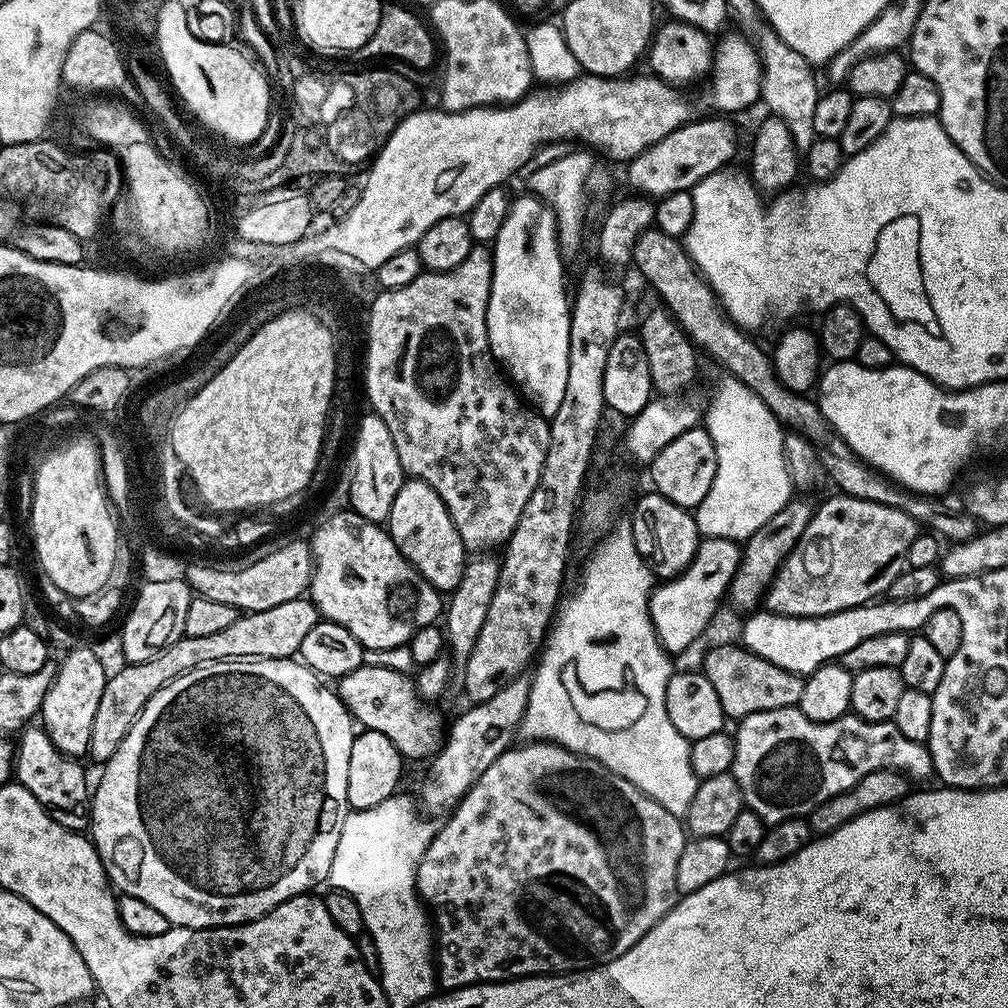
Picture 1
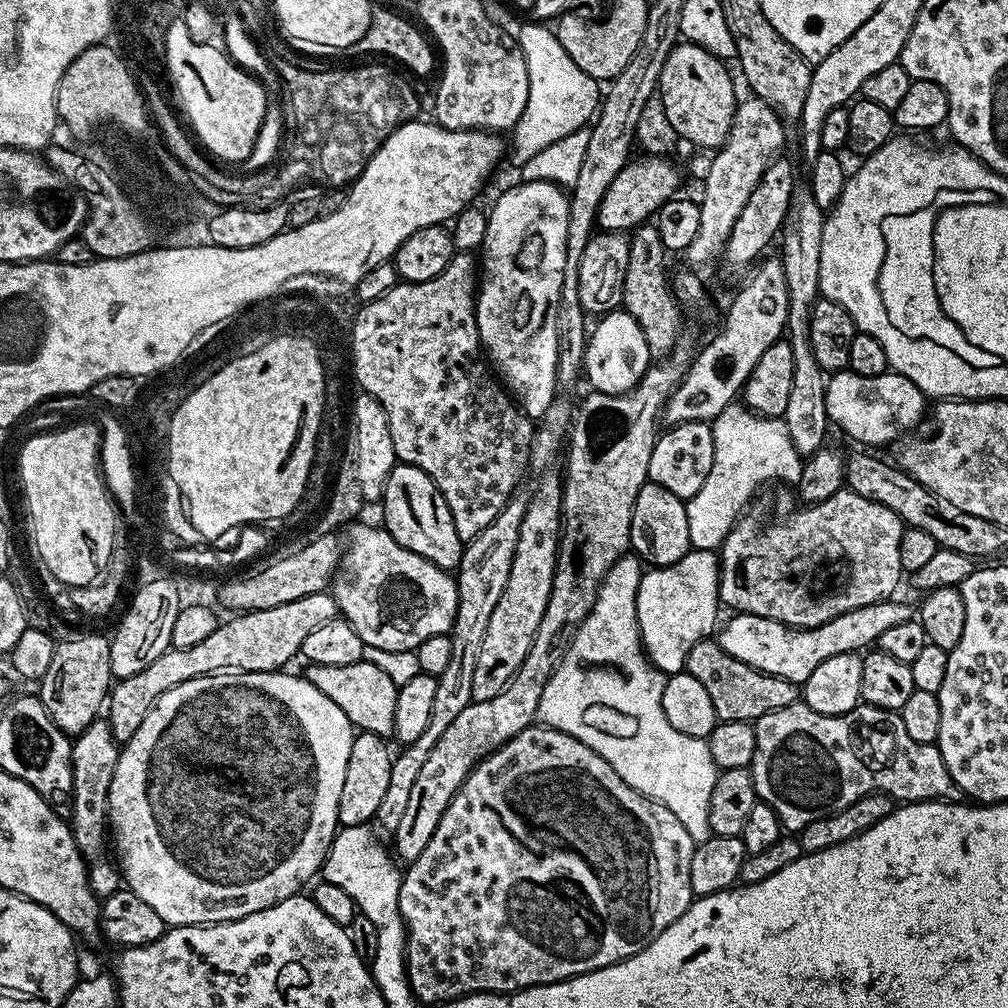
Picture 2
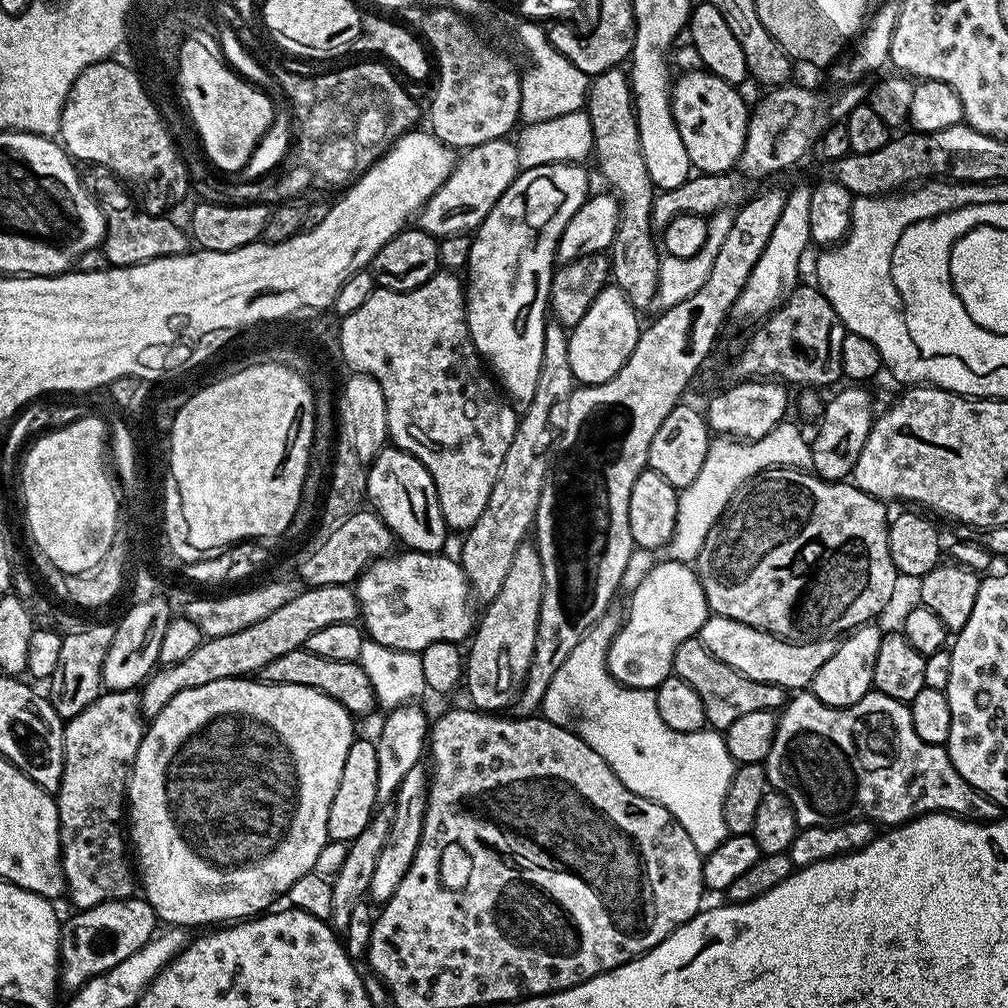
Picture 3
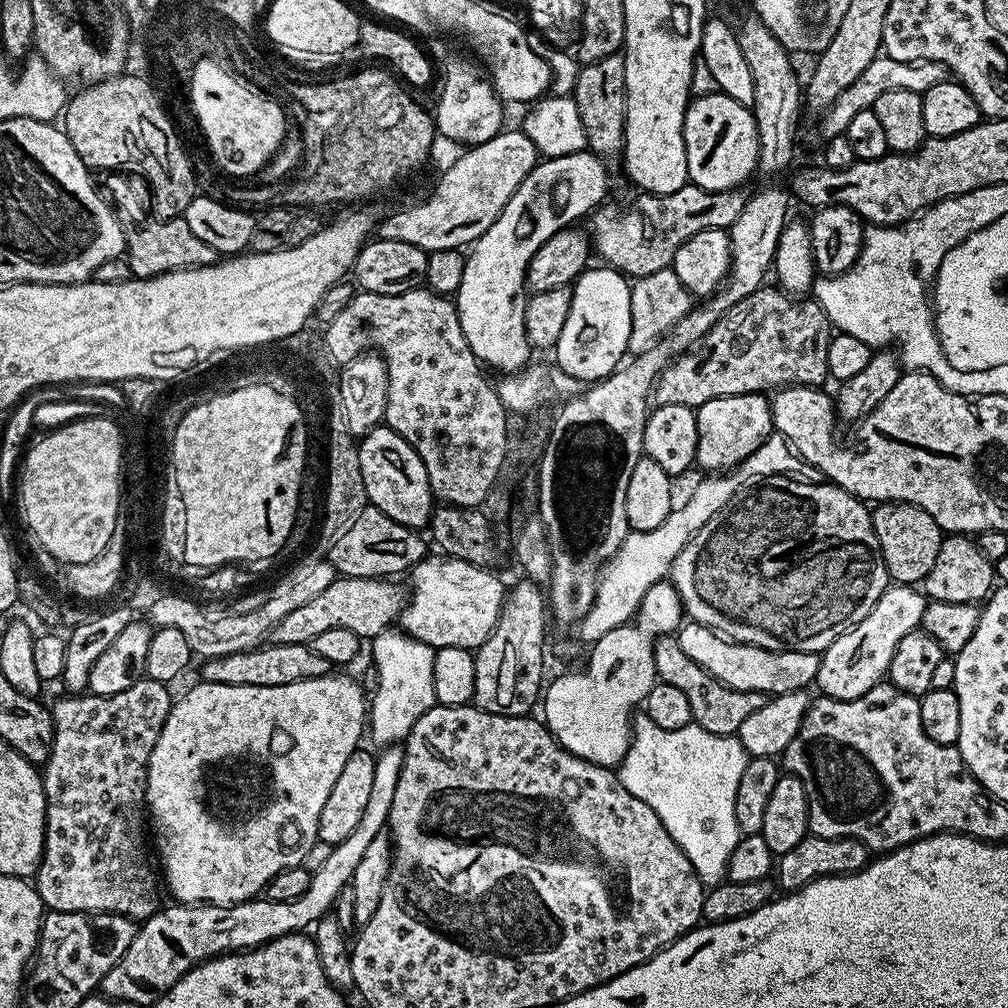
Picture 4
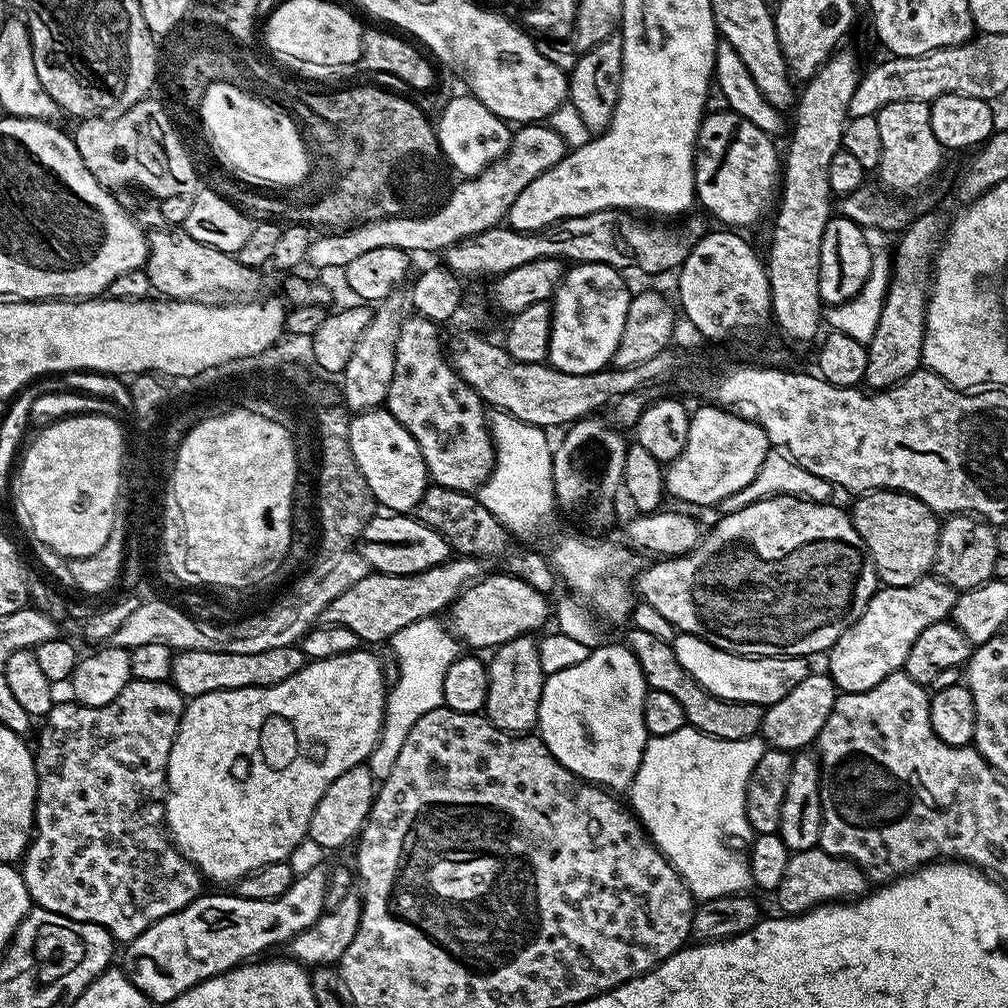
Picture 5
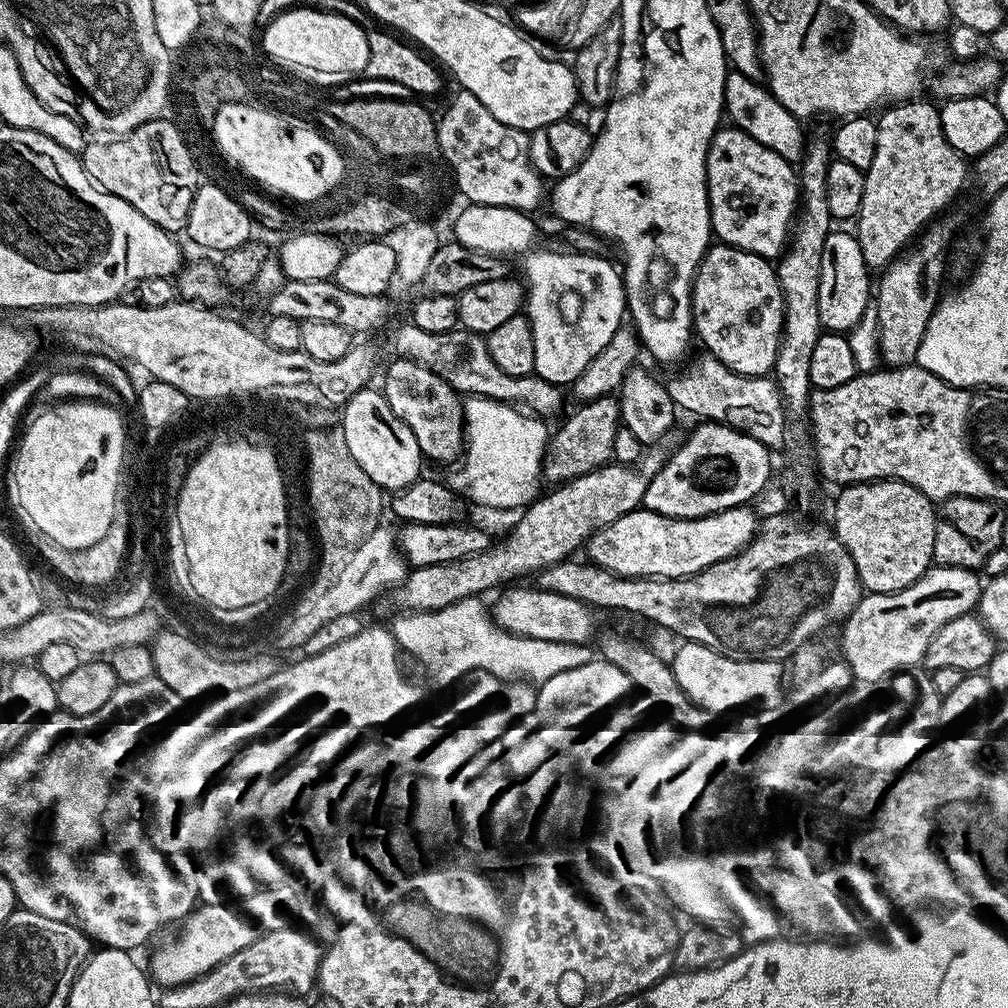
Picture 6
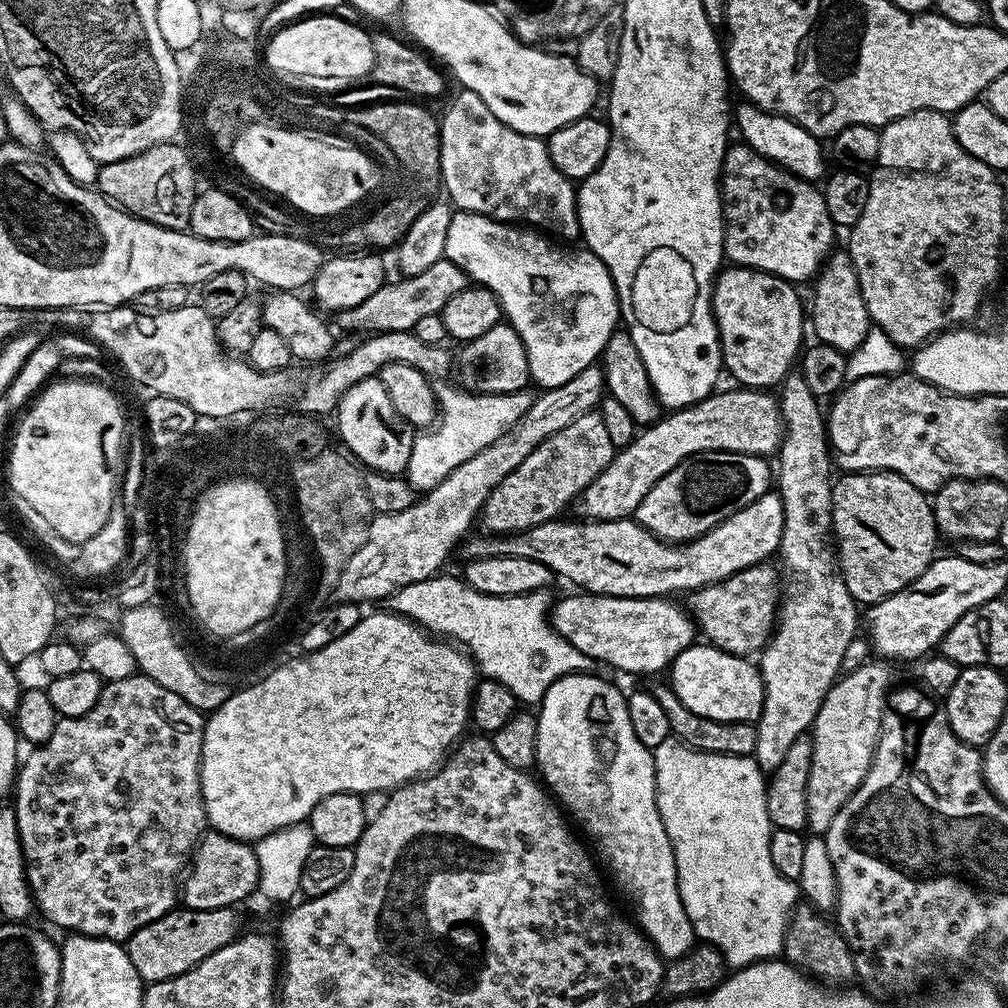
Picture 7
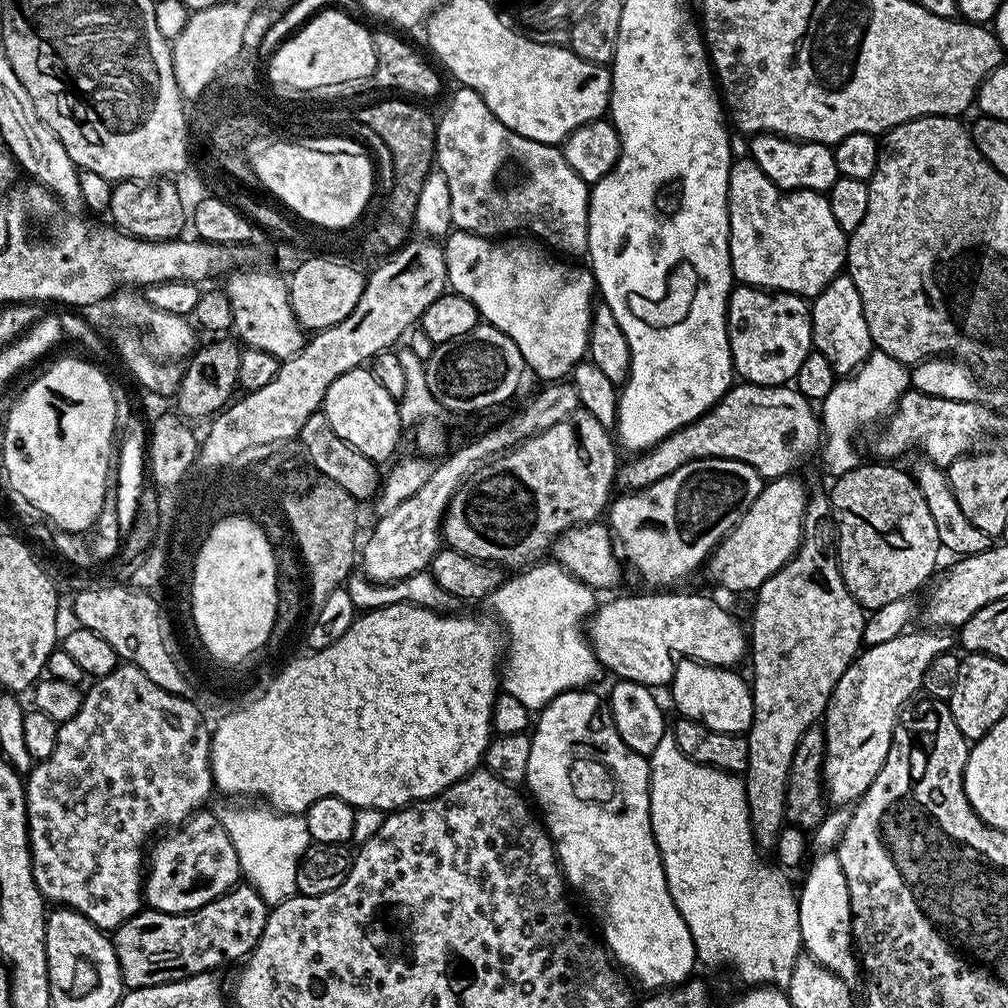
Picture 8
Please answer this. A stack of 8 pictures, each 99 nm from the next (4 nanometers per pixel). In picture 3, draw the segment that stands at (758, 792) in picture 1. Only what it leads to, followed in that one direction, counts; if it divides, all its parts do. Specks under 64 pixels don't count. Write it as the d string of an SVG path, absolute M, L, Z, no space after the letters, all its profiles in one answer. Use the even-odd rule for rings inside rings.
M811 690L797 691L779 713L774 742L770 746L770 754L764 760L763 766L764 773L768 776L769 789L780 792L789 800L796 815L796 823L800 828L847 824L850 820L870 820L880 826L895 826L909 824L911 820L916 819L917 816L925 816L927 812L951 812L954 816L975 818L981 822L991 822L1001 819L1002 816L1002 810L993 800L987 800L985 796L975 792L966 782L966 778L962 778L962 774L958 774L958 770L954 770L954 762L950 762L950 754L945 745L922 742L922 738L918 738L918 734L914 730L914 718L910 718L910 710L905 701L886 698L886 694L875 690L868 692L861 700L851 704L849 708L831 708L823 704Z

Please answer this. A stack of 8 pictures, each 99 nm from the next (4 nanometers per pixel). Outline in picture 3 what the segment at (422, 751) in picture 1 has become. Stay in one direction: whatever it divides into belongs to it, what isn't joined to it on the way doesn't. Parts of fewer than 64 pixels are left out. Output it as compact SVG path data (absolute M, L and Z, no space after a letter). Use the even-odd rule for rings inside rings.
M307 646L298 650L290 650L290 654L282 654L282 658L274 658L258 674L265 684L293 684L294 686L310 686L330 698L334 698L353 717L360 718L374 708L372 686L366 674L357 662L334 662L330 658L318 658Z

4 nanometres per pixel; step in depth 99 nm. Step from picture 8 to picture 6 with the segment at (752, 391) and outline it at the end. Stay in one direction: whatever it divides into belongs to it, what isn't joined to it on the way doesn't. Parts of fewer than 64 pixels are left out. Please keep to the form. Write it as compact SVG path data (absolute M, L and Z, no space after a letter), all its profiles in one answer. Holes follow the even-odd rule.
M645 455L635 466L619 462L609 462L602 468L596 468L593 472L587 472L581 476L575 476L564 484L553 487L552 492L545 491L543 495L532 501L519 513L520 521L512 528L512 533L501 544L493 543L484 552L475 552L461 560L454 562L438 562L434 566L422 566L412 568L400 584L394 588L396 604L400 610L408 612L433 612L439 608L450 606L459 600L465 600L471 596L483 597L484 592L491 588L499 589L507 585L518 576L535 574L542 568L548 568L551 564L559 564L561 560L569 559L573 554L585 547L588 541L598 530L610 526L610 522L618 522L626 514L636 511L644 502L644 495L650 486L652 477L660 471L661 457Z

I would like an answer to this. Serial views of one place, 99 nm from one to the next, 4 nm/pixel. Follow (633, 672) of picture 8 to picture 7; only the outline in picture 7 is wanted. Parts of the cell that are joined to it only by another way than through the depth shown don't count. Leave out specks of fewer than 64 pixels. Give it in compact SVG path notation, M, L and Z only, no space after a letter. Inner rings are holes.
M576 594L580 596L564 596L560 601L553 603L550 608L550 619L552 628L562 638L566 638L566 642L570 642L570 646L574 646L578 650L582 650L582 654L589 656L594 662L600 660L604 664L609 664L612 668L617 668L620 672L660 672L669 667L682 650L686 650L697 639L698 632L694 627L694 621L683 607L680 608L668 598L645 598L643 596L593 596L591 594Z

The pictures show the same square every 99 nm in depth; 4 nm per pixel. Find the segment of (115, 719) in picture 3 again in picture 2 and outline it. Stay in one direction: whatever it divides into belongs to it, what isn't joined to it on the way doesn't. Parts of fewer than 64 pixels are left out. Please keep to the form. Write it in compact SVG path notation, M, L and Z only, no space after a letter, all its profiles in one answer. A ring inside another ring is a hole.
M98 718L82 735L72 740L72 795L70 797L72 816L70 815L70 827L78 850L83 854L85 861L92 862L88 864L88 881L93 892L100 898L121 891L122 888L122 877L119 867L115 863L94 864L92 861L102 859L104 856L104 847L109 847L110 844L108 837L110 832L110 825L108 823L108 791L110 790L112 775L116 769L116 759L119 756L120 748L117 745L114 734L110 730L107 719Z

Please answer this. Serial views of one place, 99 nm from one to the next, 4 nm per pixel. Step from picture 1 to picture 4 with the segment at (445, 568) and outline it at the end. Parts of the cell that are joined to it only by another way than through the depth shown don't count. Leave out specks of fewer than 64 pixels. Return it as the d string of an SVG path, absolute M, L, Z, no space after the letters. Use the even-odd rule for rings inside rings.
M387 426L375 428L359 441L360 465L362 466L362 482L366 486L369 505L382 514L394 518L407 528L424 530L434 511L432 487L426 474L426 466L422 458L395 430Z

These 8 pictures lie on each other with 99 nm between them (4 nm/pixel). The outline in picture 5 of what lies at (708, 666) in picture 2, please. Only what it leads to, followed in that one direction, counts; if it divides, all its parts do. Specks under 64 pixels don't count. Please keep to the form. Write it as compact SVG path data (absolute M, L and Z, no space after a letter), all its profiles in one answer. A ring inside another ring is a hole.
M644 628L630 629L626 643L642 666L642 674L649 689L662 690L673 696L682 706L685 721L691 727L719 740L741 740L759 733L765 705L723 700L710 694L702 685L694 682L694 678L690 678L690 674L686 674L686 670L682 670L671 643L667 639L664 641L662 637L655 636L652 632L647 632Z

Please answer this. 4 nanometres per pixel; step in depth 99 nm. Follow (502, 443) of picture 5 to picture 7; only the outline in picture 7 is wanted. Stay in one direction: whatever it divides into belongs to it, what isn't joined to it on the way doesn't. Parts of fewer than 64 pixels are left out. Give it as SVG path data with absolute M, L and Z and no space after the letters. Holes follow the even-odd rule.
M442 378L431 383L436 398L438 423L433 429L421 431L413 437L410 462L404 471L405 479L418 492L432 490L454 467L497 441L521 420L537 397L535 389L530 386L506 395L486 395L466 392L456 386L452 388L446 383Z

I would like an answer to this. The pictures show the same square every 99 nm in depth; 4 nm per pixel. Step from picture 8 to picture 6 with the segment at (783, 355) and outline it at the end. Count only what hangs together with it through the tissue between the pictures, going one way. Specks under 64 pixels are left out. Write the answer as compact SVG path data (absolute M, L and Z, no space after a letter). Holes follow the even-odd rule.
M713 243L709 247L707 254L702 258L702 262L698 266L696 277L692 283L692 327L698 340L701 340L708 347L705 348L707 355L721 360L734 374L742 374L743 376L768 376L772 372L772 367L776 361L778 346L780 345L780 335L784 332L784 295L782 294L782 286L776 277L776 269L773 261L766 259L765 256L750 254L746 250L738 250L729 244Z

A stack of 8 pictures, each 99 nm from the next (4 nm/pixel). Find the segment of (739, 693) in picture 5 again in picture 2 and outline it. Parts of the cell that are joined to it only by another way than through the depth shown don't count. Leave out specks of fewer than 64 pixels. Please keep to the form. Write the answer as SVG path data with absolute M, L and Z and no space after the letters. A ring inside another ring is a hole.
M896 599L880 600L876 604L838 614L838 618L817 628L792 628L789 624L761 616L751 616L745 612L732 614L725 624L723 621L718 639L722 650L738 658L738 662L746 662L746 666L754 666L766 674L786 678L800 686L806 678L810 678L810 674L814 674L818 666L822 666L822 662L826 662L826 658L834 658L834 654L847 652L859 653L875 645L882 630L890 630L890 626L898 626L898 622L913 619L913 605L911 608L910 605Z

